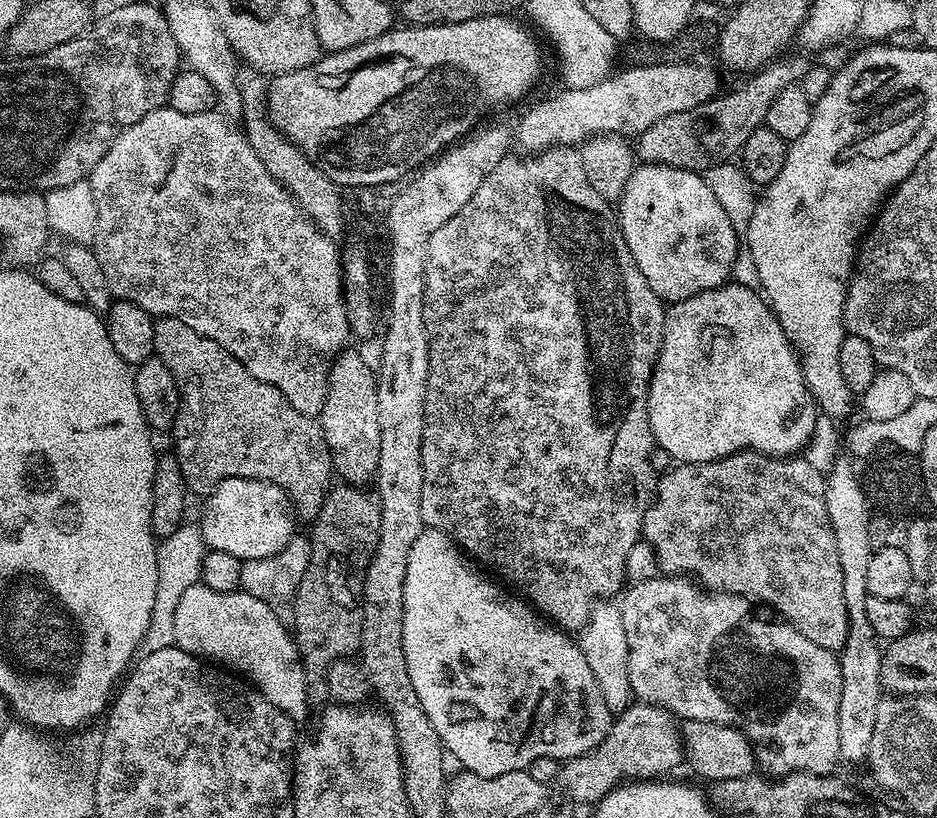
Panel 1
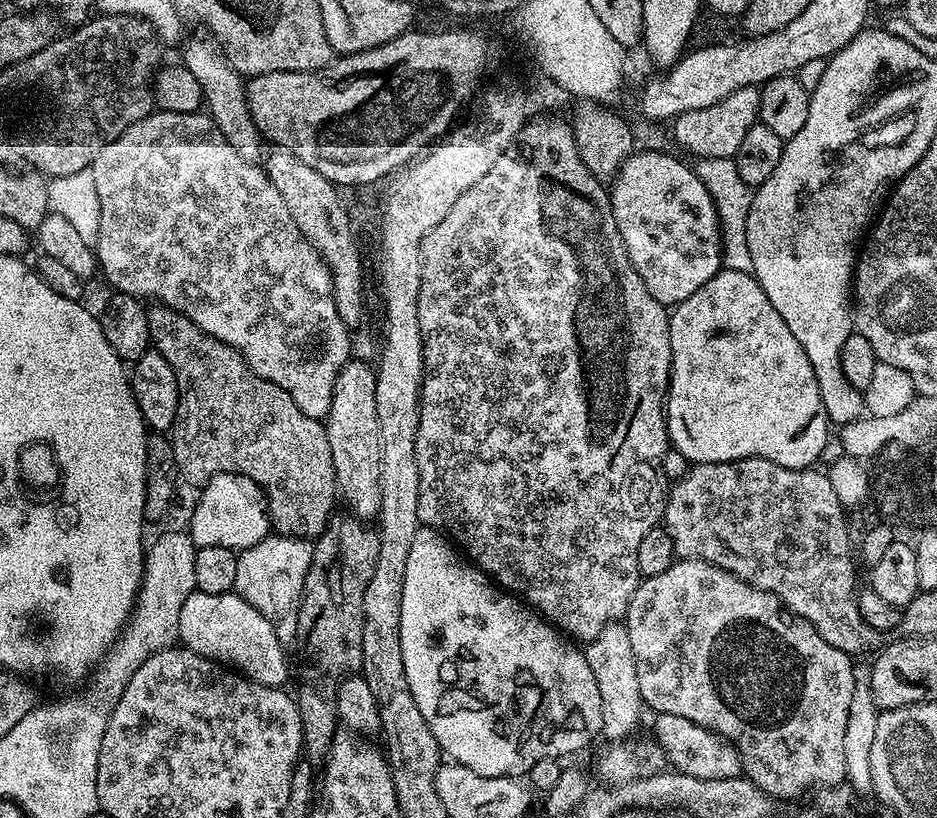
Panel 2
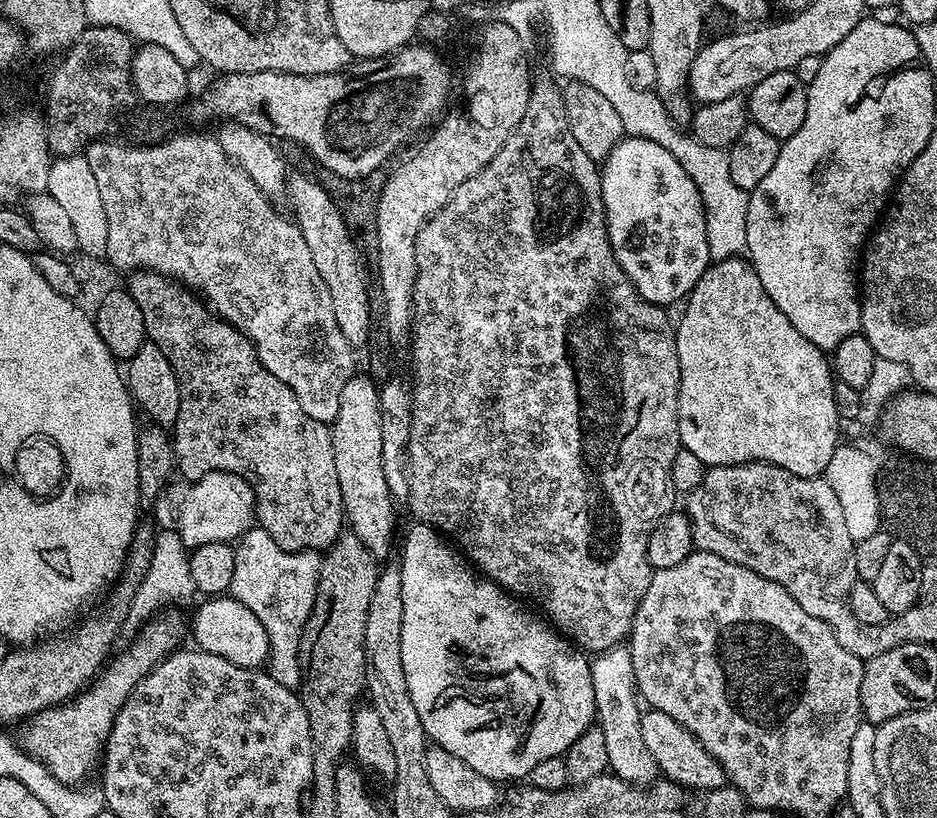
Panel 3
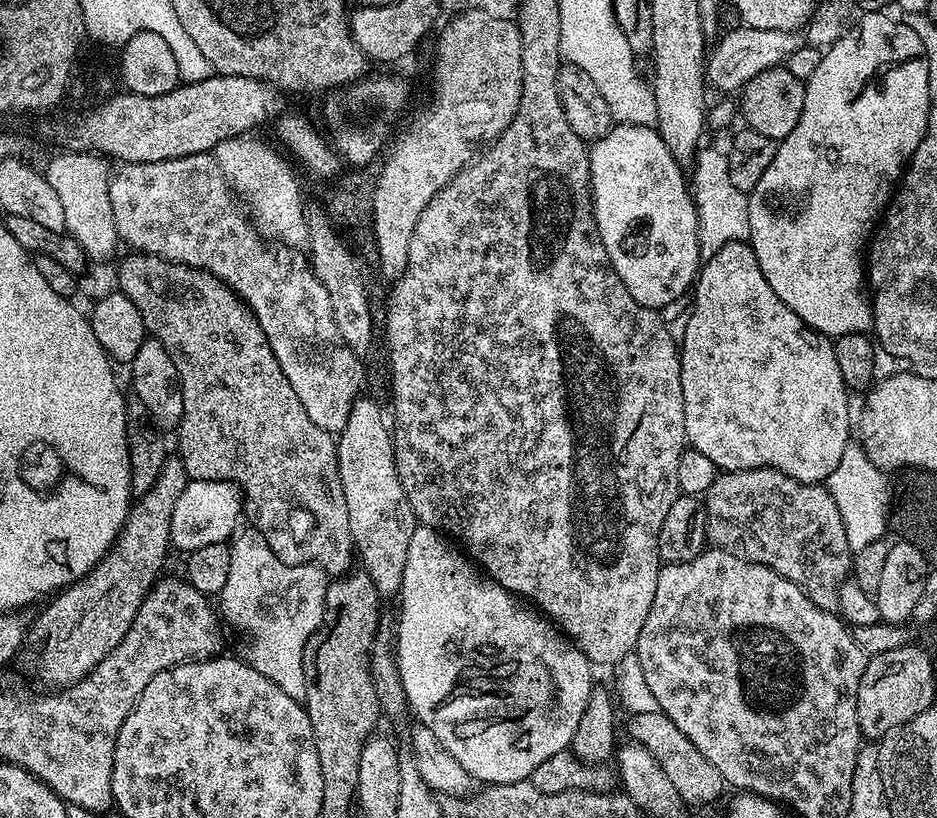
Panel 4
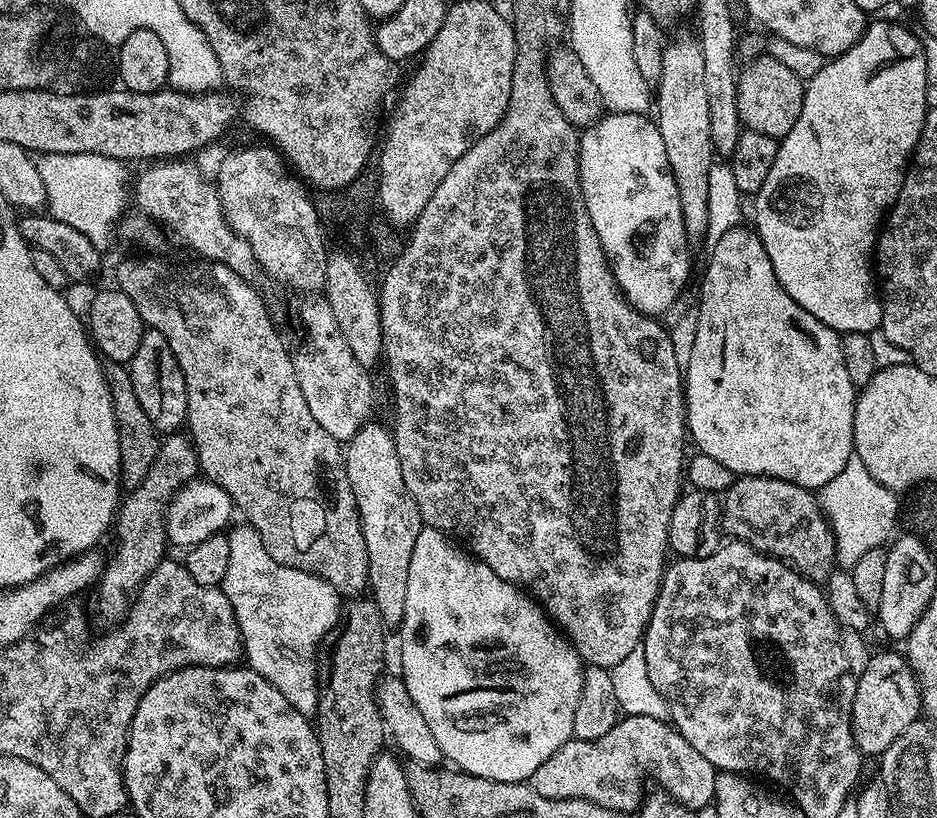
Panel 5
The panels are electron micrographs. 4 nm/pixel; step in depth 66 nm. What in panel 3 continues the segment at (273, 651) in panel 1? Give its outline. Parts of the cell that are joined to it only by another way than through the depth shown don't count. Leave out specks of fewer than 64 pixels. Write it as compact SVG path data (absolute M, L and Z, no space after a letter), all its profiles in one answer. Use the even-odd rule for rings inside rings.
M228 594L205 599L203 603L192 620L190 616L190 636L196 639L195 647L202 652L218 654L218 658L226 658L226 662L234 662L234 666L263 669L268 662L268 635L262 622Z

